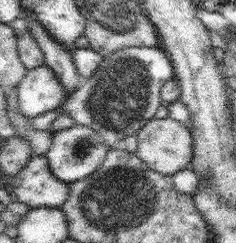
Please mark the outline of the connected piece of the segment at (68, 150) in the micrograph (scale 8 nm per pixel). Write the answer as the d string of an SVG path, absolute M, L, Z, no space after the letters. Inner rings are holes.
M73 125L55 133L52 149L48 152L53 172L65 182L74 183L91 177L108 160L110 146L105 142L104 134L90 126Z

